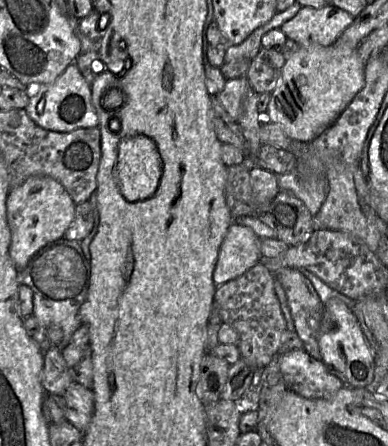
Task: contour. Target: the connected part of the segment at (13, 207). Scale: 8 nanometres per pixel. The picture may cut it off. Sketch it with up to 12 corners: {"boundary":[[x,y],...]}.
{"boundary":[[47,176],[12,187],[9,255],[18,271],[63,238],[76,204]]}

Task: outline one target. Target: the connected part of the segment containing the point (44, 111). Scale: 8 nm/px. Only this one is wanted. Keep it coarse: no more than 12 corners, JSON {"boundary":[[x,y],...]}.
{"boundary":[[75,62],[27,87],[26,113],[46,130],[98,127],[91,85]]}

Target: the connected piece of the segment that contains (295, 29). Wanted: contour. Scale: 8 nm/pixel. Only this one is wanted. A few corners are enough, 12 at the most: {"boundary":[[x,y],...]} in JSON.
{"boundary":[[334,6],[302,7],[280,29],[300,46],[330,46],[353,21]]}

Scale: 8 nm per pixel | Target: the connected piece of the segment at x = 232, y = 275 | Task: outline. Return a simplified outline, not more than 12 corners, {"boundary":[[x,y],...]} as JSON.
{"boundary":[[232,222],[213,271],[219,287],[261,260],[258,236]]}

